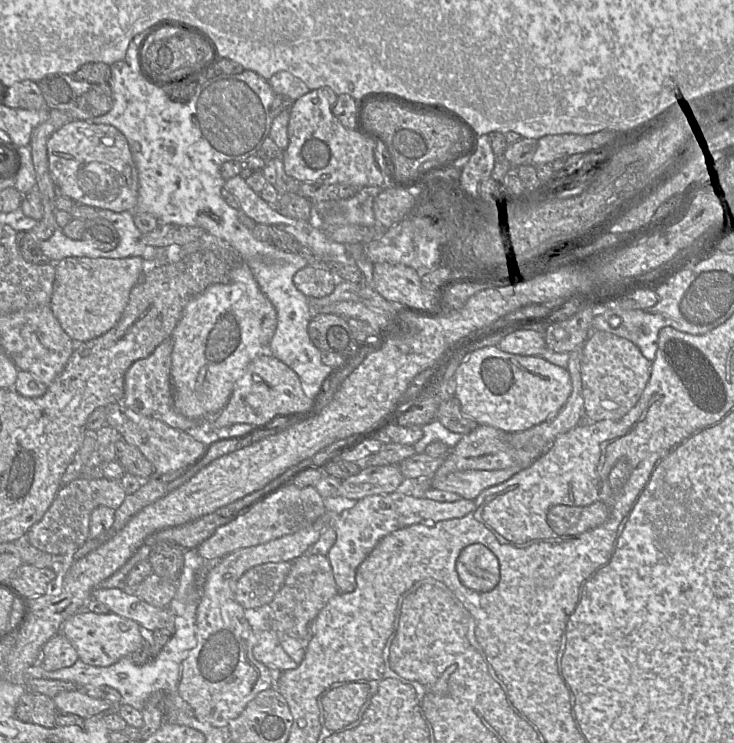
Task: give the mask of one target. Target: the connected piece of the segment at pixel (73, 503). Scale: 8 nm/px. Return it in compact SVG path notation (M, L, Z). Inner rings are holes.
M78 477L67 485L61 485L42 519L27 532L27 539L32 546L43 552L73 555L88 539L92 511L99 506L116 510L126 495L119 480Z

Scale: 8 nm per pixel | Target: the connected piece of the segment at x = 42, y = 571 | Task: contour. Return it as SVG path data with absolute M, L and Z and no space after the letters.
M23 564L12 573L8 581L21 594L31 598L47 594L48 585L55 578L56 574L49 568Z

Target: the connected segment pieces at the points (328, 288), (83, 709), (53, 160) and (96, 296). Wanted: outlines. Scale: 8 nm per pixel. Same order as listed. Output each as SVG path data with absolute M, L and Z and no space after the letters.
M306 266L294 274L293 283L308 298L321 298L333 292L338 280L329 268Z
M83 690L64 691L57 694L53 701L58 711L72 713L82 718L102 716L112 708L112 702L88 696Z
M72 119L47 141L49 171L60 195L113 212L134 210L138 172L125 136L114 126Z
M139 256L112 259L66 257L54 264L55 280L50 307L62 329L75 343L97 338L116 325L132 288L148 266Z

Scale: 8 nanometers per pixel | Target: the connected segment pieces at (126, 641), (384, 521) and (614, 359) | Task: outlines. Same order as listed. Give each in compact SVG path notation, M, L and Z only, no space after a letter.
M78 611L63 623L60 632L75 647L81 661L92 666L107 667L138 650L143 645L146 631L137 622L112 612L97 614Z
M399 489L389 494L366 496L333 518L331 526L336 532L336 541L327 557L331 564L339 592L350 593L356 588L356 572L360 564L371 553L378 542L388 534L419 523L436 523L461 518L474 508L474 500L461 499L455 502L439 502L421 496L414 496Z
M592 331L582 346L581 380L586 415L593 421L618 420L627 414L640 399L652 369L649 361L631 341L605 331Z

